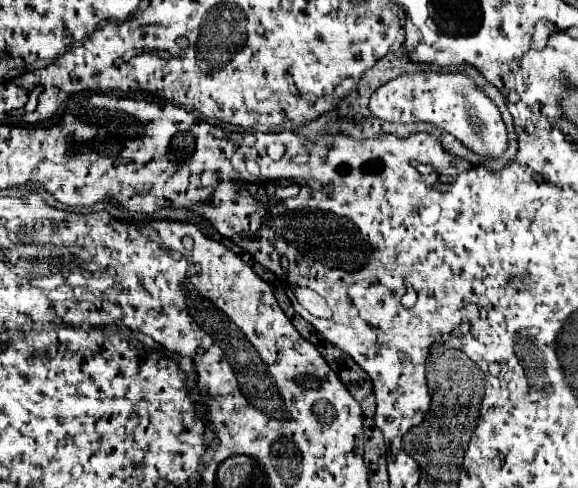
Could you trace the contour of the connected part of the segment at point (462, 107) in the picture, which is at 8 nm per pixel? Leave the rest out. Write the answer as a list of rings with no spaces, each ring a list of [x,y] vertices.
[[[413,73],[401,75],[385,85],[381,85],[373,95],[369,109],[385,121],[393,123],[417,123],[427,121],[439,129],[451,133],[455,139],[465,143],[469,149],[499,157],[507,147],[505,123],[499,115],[495,103],[485,97],[465,73]]]

